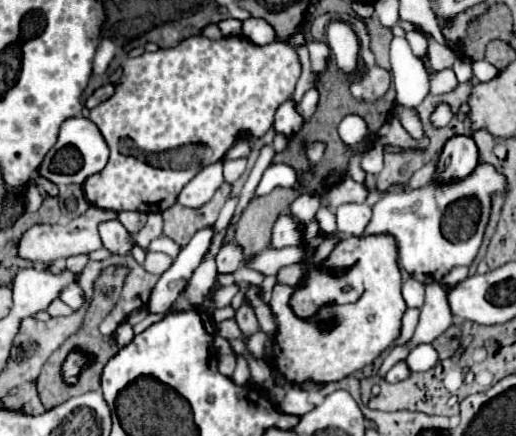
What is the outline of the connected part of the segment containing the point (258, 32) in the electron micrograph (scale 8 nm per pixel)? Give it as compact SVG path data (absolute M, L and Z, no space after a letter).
M248 17L246 21L242 21L242 35L256 45L272 43L278 37L276 31L264 19L254 19L254 17Z

